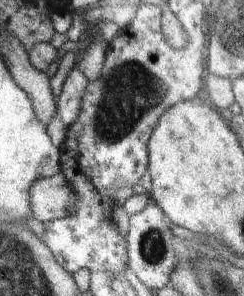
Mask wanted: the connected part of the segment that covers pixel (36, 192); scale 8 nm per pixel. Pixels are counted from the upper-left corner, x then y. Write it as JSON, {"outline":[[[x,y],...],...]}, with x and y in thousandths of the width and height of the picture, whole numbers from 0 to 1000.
{"outline":[[[246,581],[143,608],[119,642],[127,726],[189,757],[275,733],[303,693],[303,649]]]}

